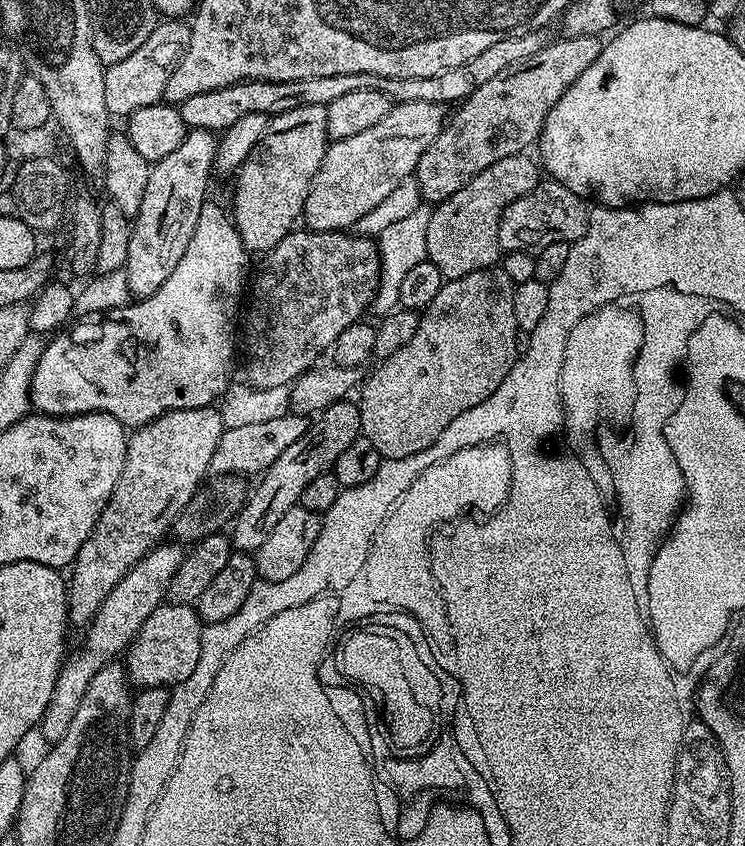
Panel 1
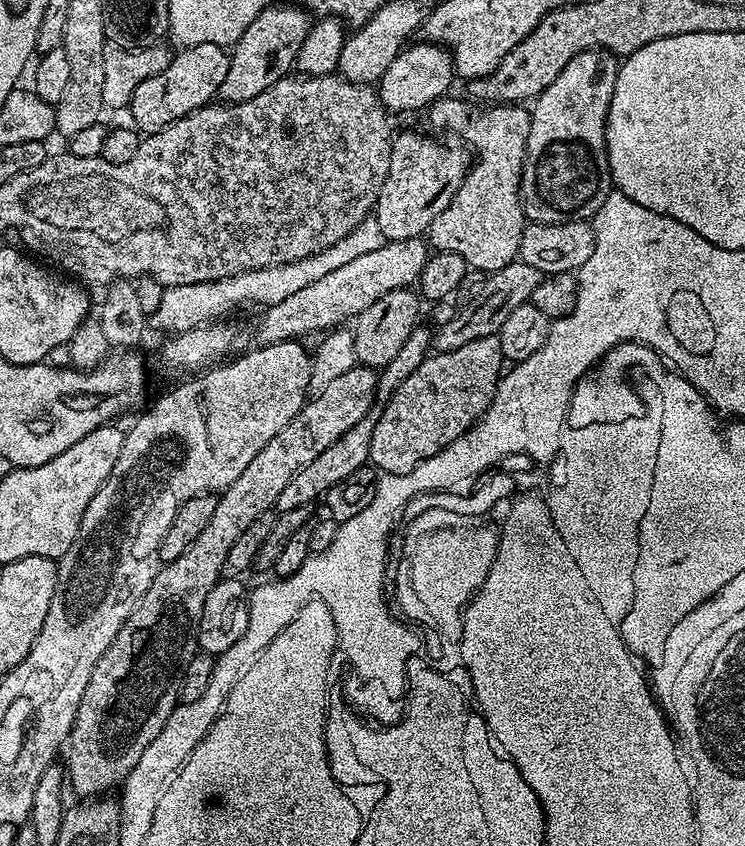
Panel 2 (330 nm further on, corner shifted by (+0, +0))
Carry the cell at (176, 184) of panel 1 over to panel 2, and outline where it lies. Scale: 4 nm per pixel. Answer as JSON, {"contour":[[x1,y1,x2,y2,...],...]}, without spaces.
{"contour":[[286,5,269,6,261,10,256,18,245,28,236,41,228,57,226,78,222,78,218,96,229,104,241,104,274,86,283,76,293,71,298,50,306,42,310,27,310,16,303,7,287,8]]}

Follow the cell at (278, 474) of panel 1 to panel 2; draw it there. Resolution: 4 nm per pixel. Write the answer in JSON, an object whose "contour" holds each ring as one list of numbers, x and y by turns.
{"contour":[[417,326,410,334,410,338,406,338,406,346,402,346,402,350,398,350,394,362,379,369,376,378,376,401,370,406,370,410,362,418,362,422,350,426,350,430,346,430,346,434,342,434,334,443,326,446,326,450,322,450,322,454,318,454,318,458,314,458,314,462,310,462,310,466,302,466,302,470,298,470,298,474,294,474,294,478,290,478,290,483,282,490,282,494,278,494,278,502,275,506,277,513,312,506,315,500,317,503,328,493,330,486,338,486,338,482,342,482,342,478,354,474,354,470,365,467,369,463,370,438,374,434,374,426,378,426,378,418,382,418,384,403,392,396,394,390,398,390,398,386,402,386,402,382,406,382,406,378,410,378,410,374,414,374,414,370,418,370,418,366,422,366,422,362,430,354,434,332,431,327,428,327,429,329,424,327]]}

